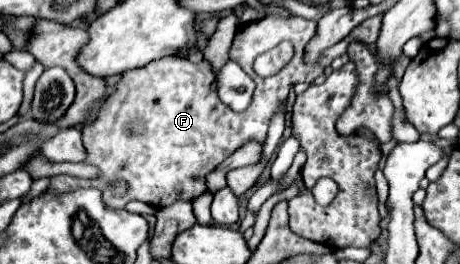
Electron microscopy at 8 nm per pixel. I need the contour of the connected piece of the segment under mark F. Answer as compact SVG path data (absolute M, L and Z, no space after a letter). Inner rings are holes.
M265 16L257 22L243 24L237 30L237 36L231 46L231 60L235 60L257 84L253 94L253 106L245 110L245 114L231 112L219 100L219 96L211 90L211 82L215 78L207 60L201 64L191 64L187 58L169 56L149 66L129 70L123 74L123 80L117 84L117 92L107 98L97 114L93 124L83 126L83 146L87 150L87 164L93 164L101 170L99 180L81 180L71 176L53 176L49 190L53 192L69 192L77 188L97 186L105 194L105 202L111 208L123 208L129 200L141 200L151 206L163 208L173 204L177 198L193 200L207 192L205 176L221 164L229 154L233 154L239 146L249 140L265 142L269 122L277 112L285 112L285 100L295 82L313 82L323 74L323 68L329 66L337 56L347 52L347 44L351 40L359 40L363 44L375 44L381 30L381 16L373 16L361 22L345 40L337 46L325 50L321 62L317 66L305 66L301 62L305 54L305 42L313 38L313 30L317 30L315 22L299 18L299 16ZM289 40L295 48L295 56L287 62L281 72L269 78L261 78L253 70L253 60L279 42ZM121 178L127 184L127 192L123 196L113 196L109 184Z

